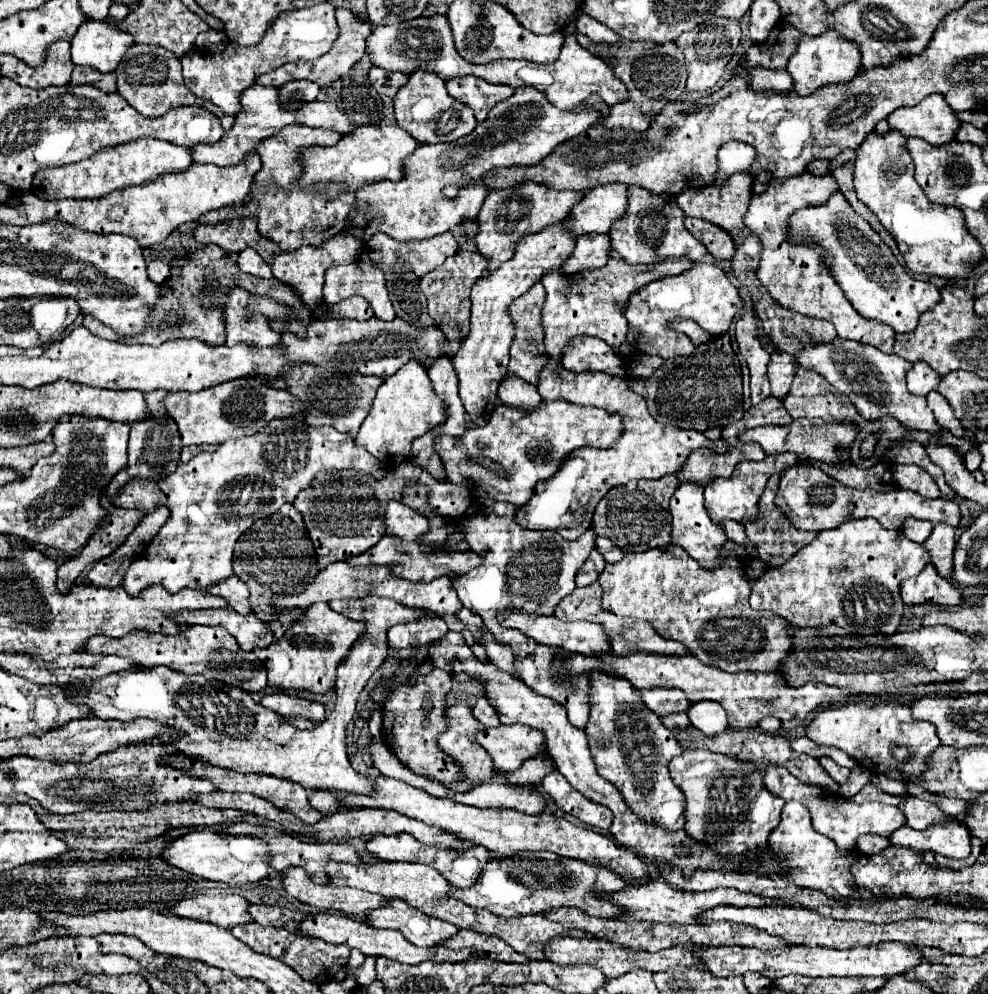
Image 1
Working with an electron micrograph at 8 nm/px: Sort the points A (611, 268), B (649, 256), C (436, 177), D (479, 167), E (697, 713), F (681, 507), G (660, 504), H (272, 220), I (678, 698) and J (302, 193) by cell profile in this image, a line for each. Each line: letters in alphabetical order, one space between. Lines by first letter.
A
B
C D
E
F
G
H J
I

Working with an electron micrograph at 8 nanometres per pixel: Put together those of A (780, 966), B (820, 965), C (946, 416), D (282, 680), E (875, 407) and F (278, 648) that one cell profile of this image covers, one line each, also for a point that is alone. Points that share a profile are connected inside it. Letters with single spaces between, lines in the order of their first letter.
A B
C
D F
E

